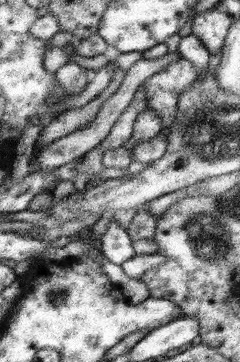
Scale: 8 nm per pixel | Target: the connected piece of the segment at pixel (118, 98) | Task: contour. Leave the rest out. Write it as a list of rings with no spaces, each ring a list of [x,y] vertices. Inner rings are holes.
[[[175,49],[175,53],[168,53],[160,59],[142,58],[140,61],[137,61],[131,69],[125,73],[125,79],[123,79],[123,83],[121,83],[121,87],[117,89],[117,92],[111,95],[111,97],[103,103],[103,106],[99,109],[99,112],[93,121],[91,121],[83,129],[61,137],[61,139],[55,140],[50,146],[43,148],[34,157],[34,161],[36,161],[40,167],[56,169],[61,167],[61,165],[67,165],[67,163],[75,161],[77,157],[84,156],[88,151],[97,147],[97,145],[99,145],[103,139],[109,135],[109,131],[113,129],[115,121],[119,119],[119,117],[123,114],[123,111],[125,111],[125,109],[127,109],[127,107],[131,104],[131,101],[134,99],[134,94],[142,85],[144,78],[152,77],[155,73],[159,73],[159,71],[165,69],[167,65],[180,61],[181,59],[181,55]]]

